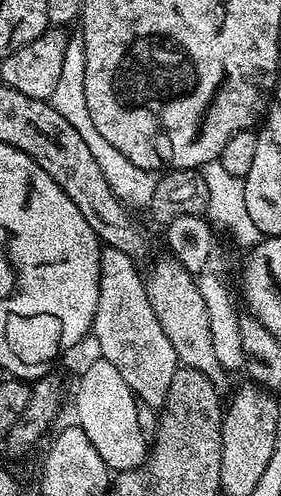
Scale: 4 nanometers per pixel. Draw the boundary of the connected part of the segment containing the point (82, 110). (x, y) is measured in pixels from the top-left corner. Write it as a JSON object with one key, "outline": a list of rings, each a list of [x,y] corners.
{"outline":[[[74,32],[68,37],[65,61],[62,62],[62,73],[54,88],[54,94],[50,101],[51,106],[58,110],[58,114],[62,118],[66,118],[66,122],[70,123],[70,126],[74,127],[78,134],[82,135],[82,140],[86,142],[86,146],[89,146],[90,152],[94,155],[94,160],[101,167],[102,174],[105,175],[112,192],[122,202],[128,204],[134,202],[145,207],[152,201],[159,175],[145,168],[135,166],[121,151],[111,146],[110,142],[98,132],[98,128],[94,125],[94,120],[90,117],[90,110],[86,103],[85,70],[85,38],[83,33],[76,32],[75,34]]]}

